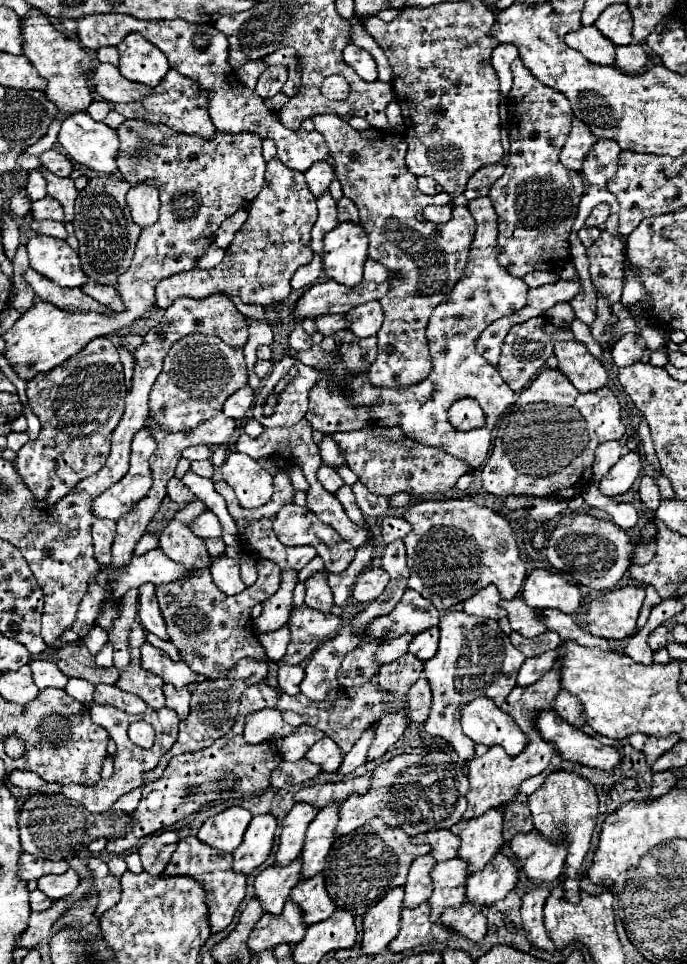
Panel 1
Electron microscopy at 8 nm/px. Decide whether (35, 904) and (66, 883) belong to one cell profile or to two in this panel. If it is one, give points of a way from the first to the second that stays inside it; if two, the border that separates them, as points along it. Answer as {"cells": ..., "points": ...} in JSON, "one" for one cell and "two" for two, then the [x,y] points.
{"cells":"two","points":[[37,888],[42,893],[44,893],[44,895],[47,895],[48,897],[50,897],[50,899],[53,899],[55,902]]}

